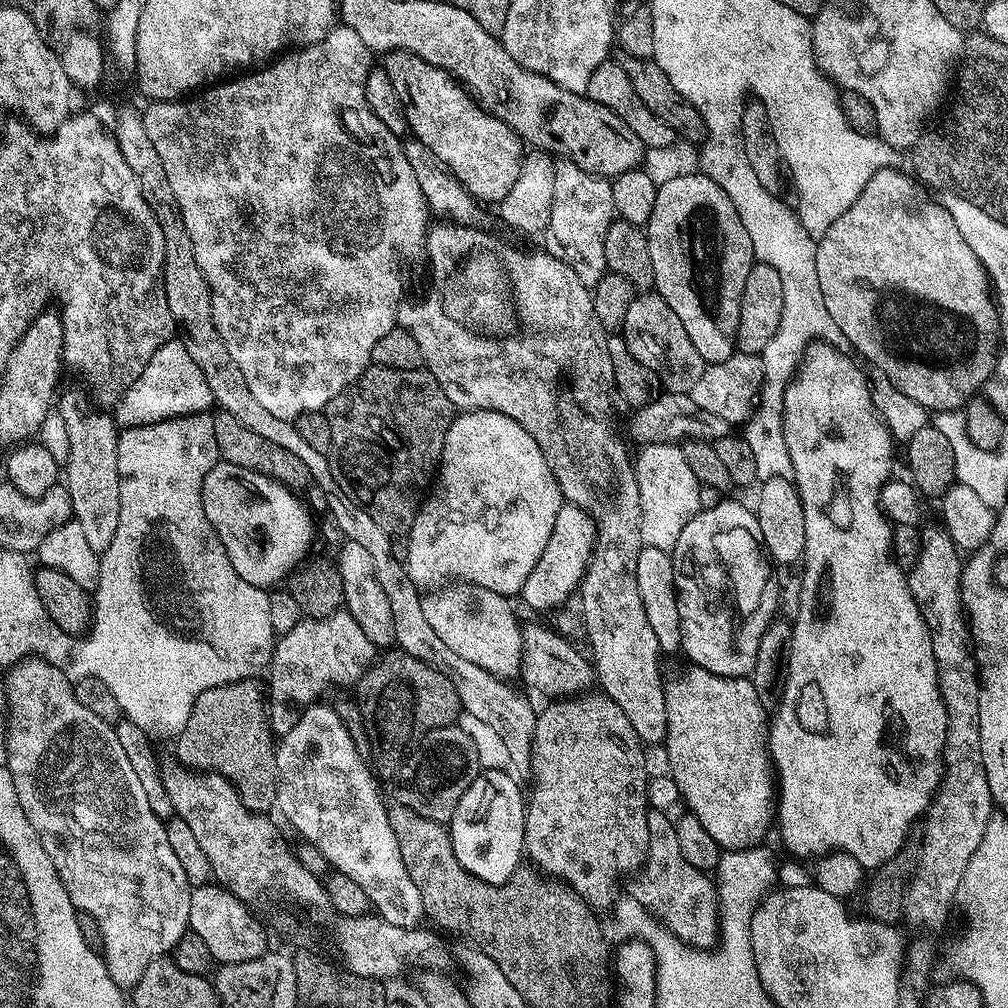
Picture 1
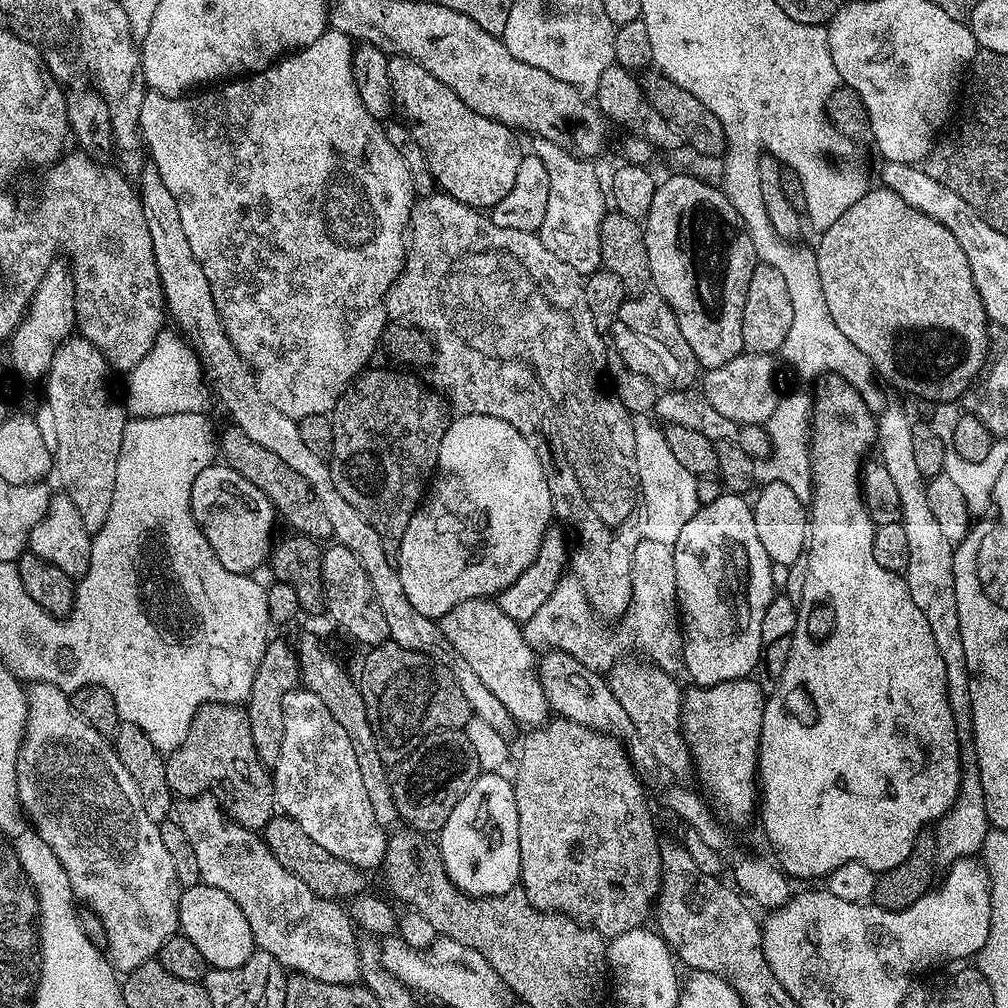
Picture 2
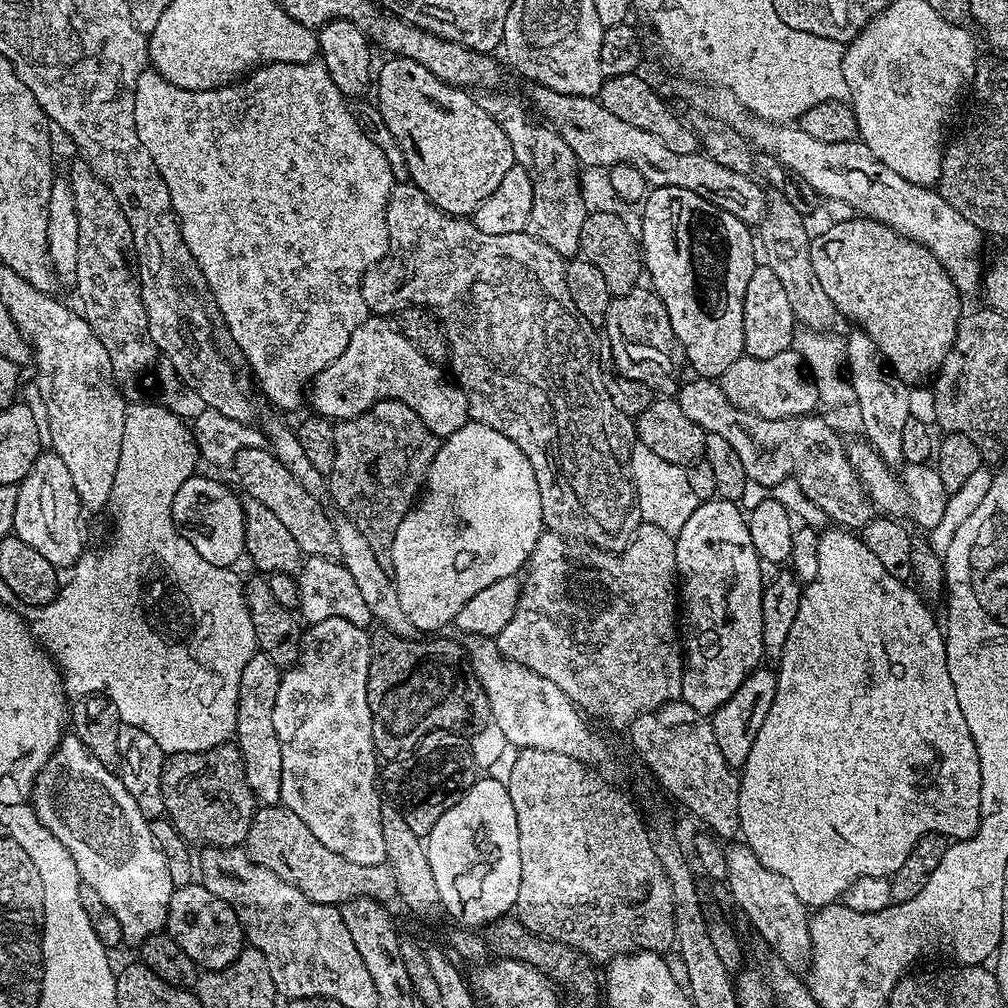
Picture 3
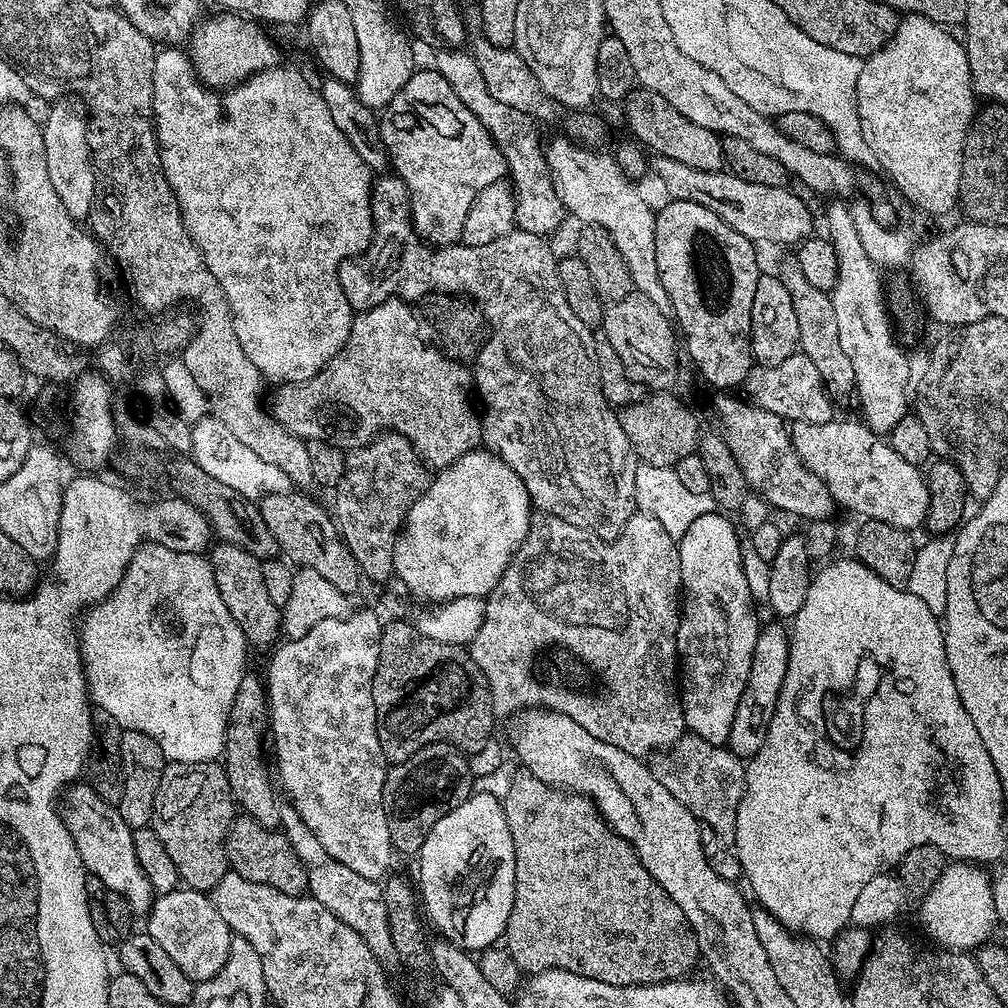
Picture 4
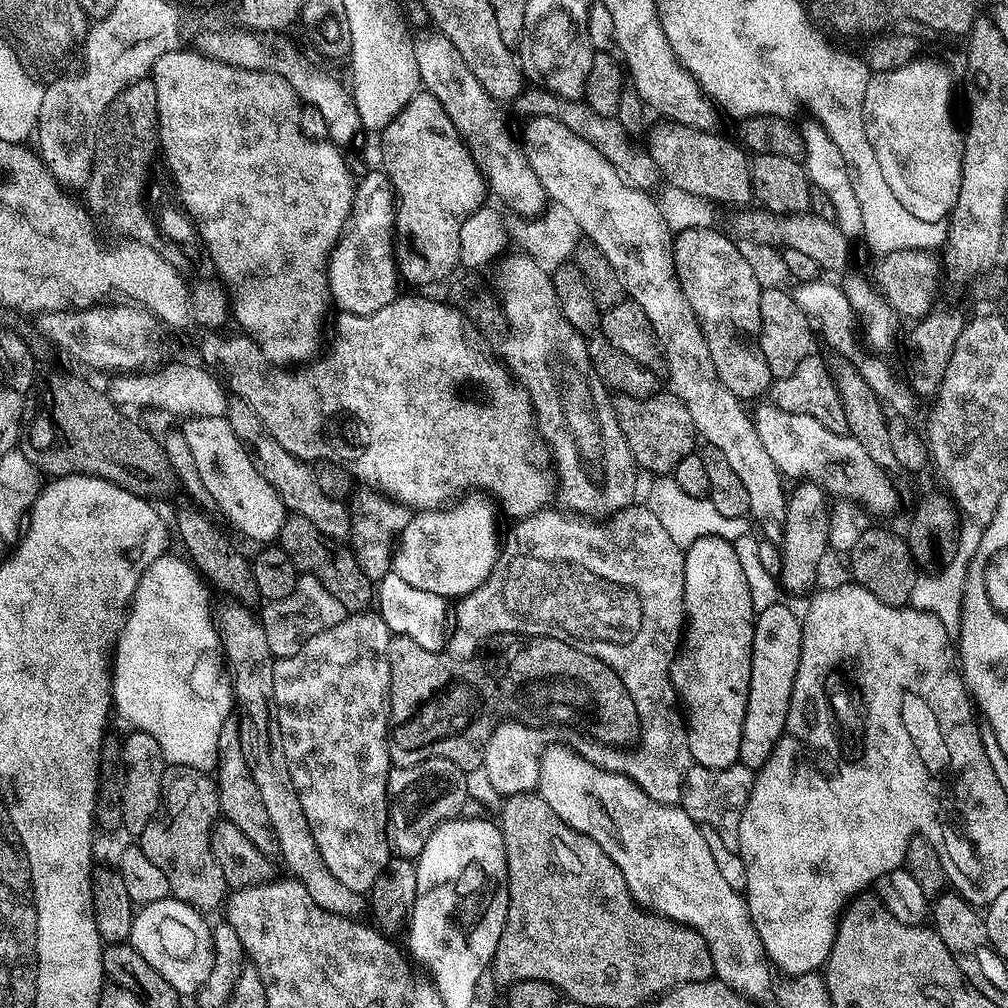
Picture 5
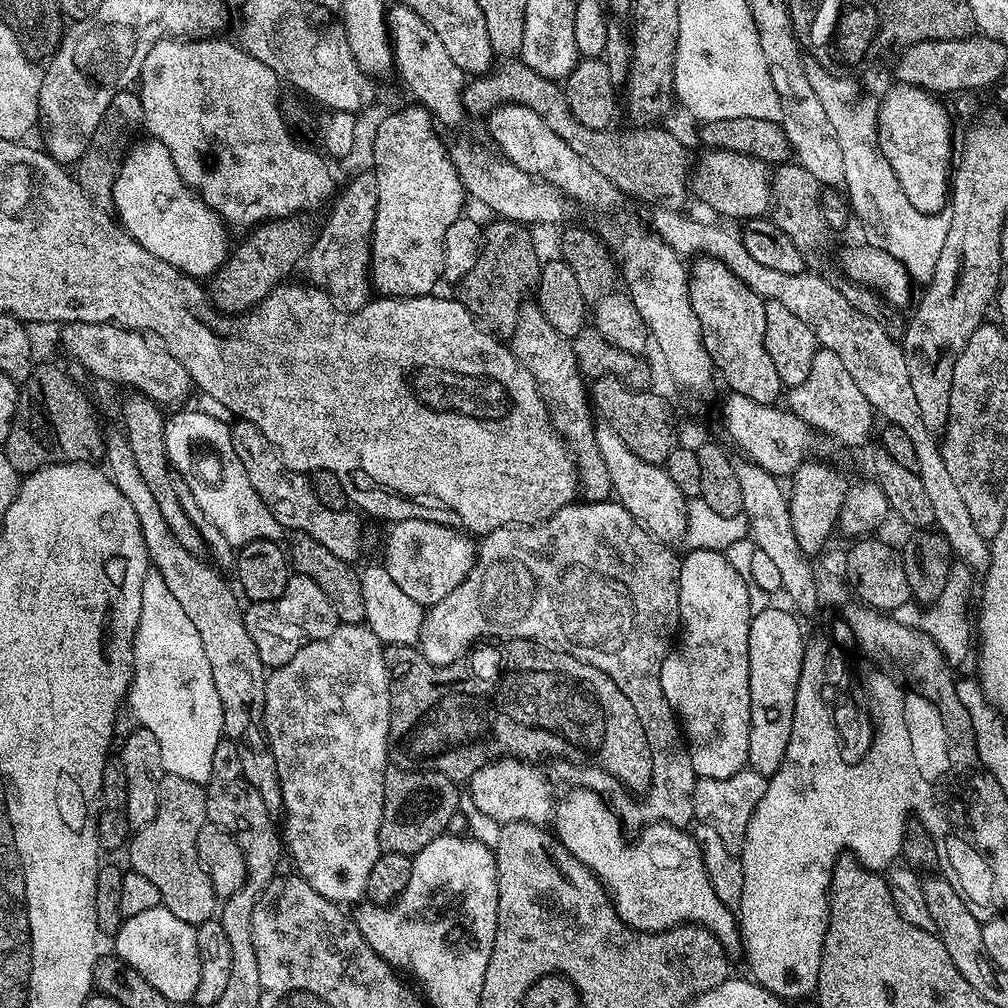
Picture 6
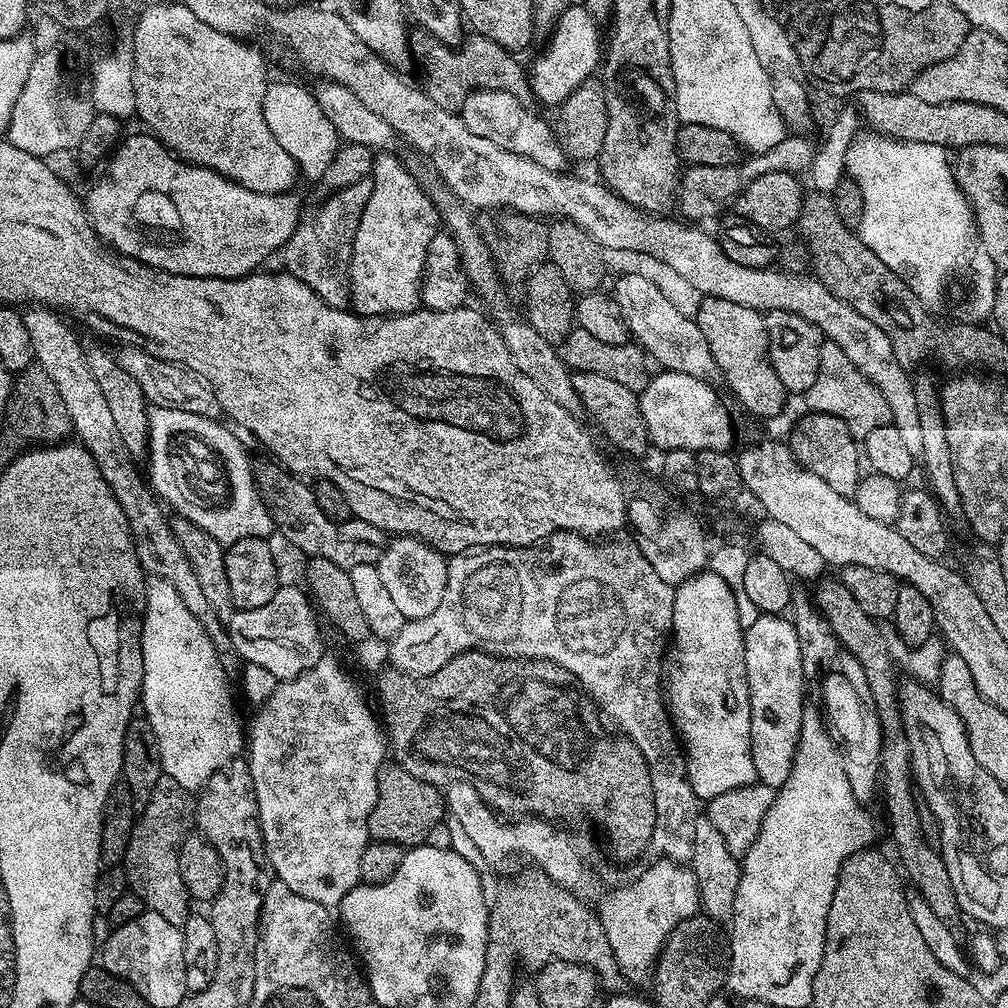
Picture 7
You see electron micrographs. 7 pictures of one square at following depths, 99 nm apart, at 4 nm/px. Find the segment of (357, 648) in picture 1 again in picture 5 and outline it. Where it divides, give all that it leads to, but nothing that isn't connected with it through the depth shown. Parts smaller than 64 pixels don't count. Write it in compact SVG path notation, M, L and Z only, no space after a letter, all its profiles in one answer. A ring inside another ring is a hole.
M230 718L222 726L222 734L218 734L218 754L214 779L216 790L220 794L220 816L234 822L258 850L269 854L279 853L278 838L274 834L274 826L270 826L270 814L266 814L266 806L258 794L258 786L250 774L250 766L246 766L246 754L242 754L242 738L240 737L241 721Z

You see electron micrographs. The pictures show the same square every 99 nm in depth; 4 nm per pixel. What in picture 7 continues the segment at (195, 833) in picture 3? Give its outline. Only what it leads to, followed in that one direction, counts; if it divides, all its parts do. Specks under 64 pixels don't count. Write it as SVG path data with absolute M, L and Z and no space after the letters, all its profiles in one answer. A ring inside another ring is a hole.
M160 775L150 798L142 805L142 811L137 815L136 823L132 825L130 842L126 846L126 854L122 861L124 878L127 887L143 902L145 909L154 914L162 914L166 922L182 926L190 914L190 897L182 882L182 874L178 874L178 854L182 842L190 835L196 819L196 802L189 789L178 786L174 778Z

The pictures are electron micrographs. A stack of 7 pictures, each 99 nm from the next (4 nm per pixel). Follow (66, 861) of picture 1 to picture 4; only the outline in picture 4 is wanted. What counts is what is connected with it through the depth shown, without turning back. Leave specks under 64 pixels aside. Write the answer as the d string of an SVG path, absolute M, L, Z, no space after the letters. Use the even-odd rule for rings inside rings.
M77 782L63 793L62 815L74 838L74 846L78 846L85 869L110 886L110 890L122 894L133 913L147 913L152 907L154 893L136 857L132 837L134 830L122 818L119 807L107 804L92 789L91 783Z

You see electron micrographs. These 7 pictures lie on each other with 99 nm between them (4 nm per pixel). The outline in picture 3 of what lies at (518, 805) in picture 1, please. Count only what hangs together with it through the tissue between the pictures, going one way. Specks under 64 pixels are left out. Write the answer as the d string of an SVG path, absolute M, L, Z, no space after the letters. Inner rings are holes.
M476 779L434 822L434 830L426 837L426 847L430 858L430 870L434 873L434 886L438 886L440 907L453 916L457 925L466 929L480 930L485 926L507 917L515 909L518 898L518 882L522 882L522 854L518 854L518 817L514 814L514 802L510 802L508 785L503 779Z

